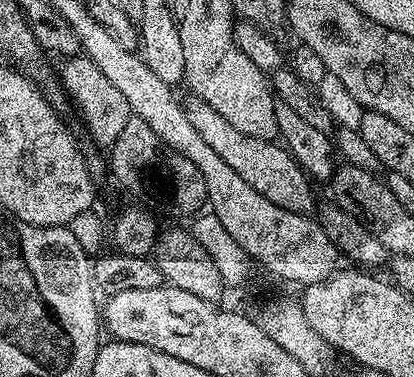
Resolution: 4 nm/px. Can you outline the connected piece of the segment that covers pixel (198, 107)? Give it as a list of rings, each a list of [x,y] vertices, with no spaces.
[[[197,99],[191,102],[185,108],[188,119],[192,119],[192,127],[200,131],[204,143],[210,144],[216,150],[216,155],[220,155],[220,159],[224,159],[224,163],[228,163],[228,167],[232,167],[232,171],[236,171],[236,175],[240,175],[240,179],[244,179],[244,183],[252,187],[252,191],[260,191],[260,195],[276,203],[276,207],[284,207],[293,213],[311,212],[310,208],[314,205],[311,178],[298,165],[290,150],[274,139],[265,141],[259,137],[244,135],[244,131],[236,131],[236,127],[232,127],[228,119],[223,119],[214,108],[208,107],[208,103]]]

